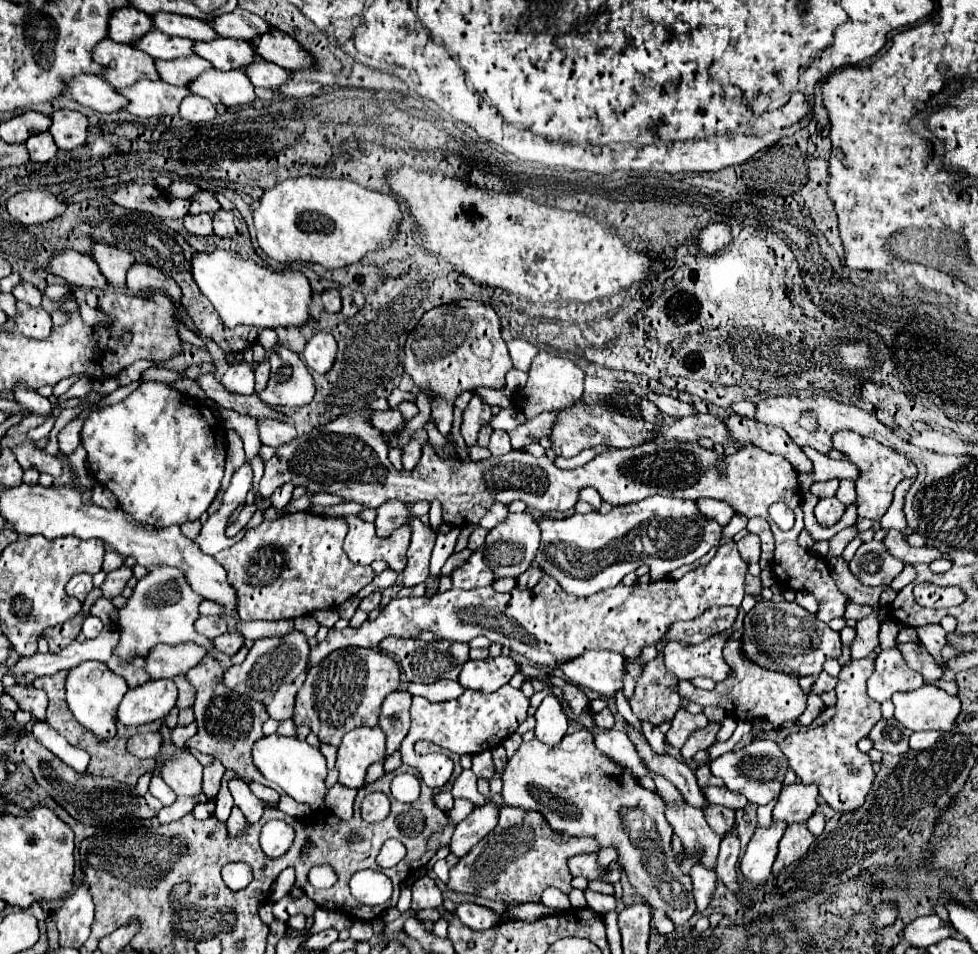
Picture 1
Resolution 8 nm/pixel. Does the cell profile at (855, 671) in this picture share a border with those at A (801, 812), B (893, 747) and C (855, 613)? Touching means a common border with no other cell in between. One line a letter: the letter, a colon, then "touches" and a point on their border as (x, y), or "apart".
A: touches (810, 784)
B: touches (873, 726)
C: apart

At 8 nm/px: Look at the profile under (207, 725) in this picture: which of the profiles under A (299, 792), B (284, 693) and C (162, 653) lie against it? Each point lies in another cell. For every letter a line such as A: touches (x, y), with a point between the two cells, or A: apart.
A: touches (262, 772)
B: touches (266, 711)
C: touches (194, 665)

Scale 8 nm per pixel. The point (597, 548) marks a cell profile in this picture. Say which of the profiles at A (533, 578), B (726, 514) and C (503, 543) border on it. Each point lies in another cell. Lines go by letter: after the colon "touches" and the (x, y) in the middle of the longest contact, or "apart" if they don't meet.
A: touches (540, 567)
B: touches (707, 516)
C: touches (540, 544)

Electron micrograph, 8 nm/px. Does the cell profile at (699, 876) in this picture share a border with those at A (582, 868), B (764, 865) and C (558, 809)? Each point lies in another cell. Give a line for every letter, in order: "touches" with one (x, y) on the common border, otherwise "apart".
A: apart
B: apart
C: touches (692, 891)

